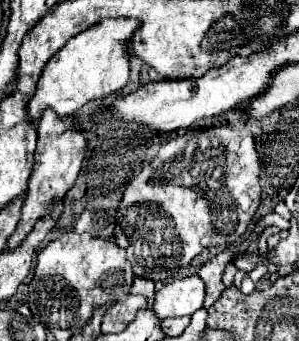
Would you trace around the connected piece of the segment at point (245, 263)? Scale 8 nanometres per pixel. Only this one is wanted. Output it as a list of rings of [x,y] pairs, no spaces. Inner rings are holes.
[[[238,254],[238,256],[234,258],[234,264],[236,264],[238,270],[242,270],[242,272],[250,272],[258,262],[262,262],[262,260],[258,258],[258,254]]]

